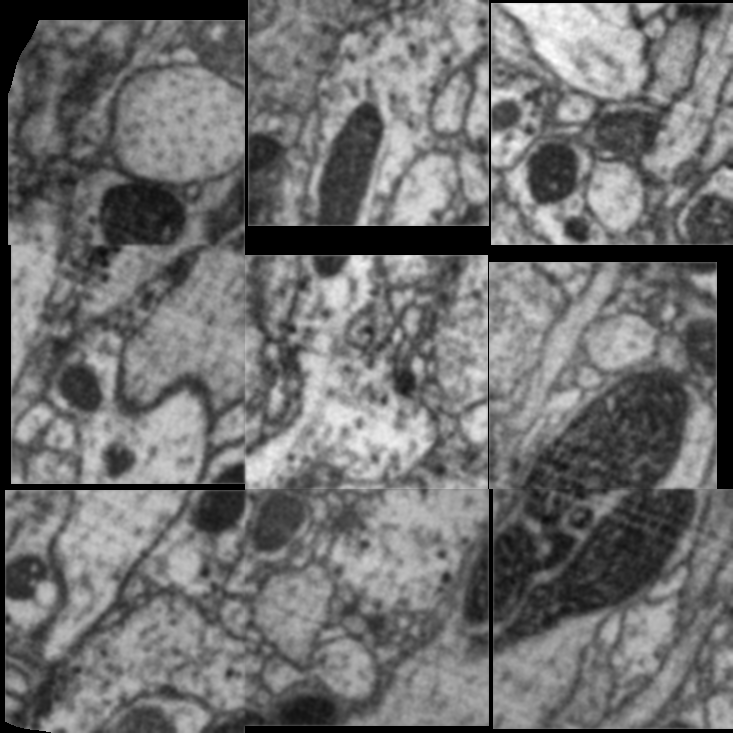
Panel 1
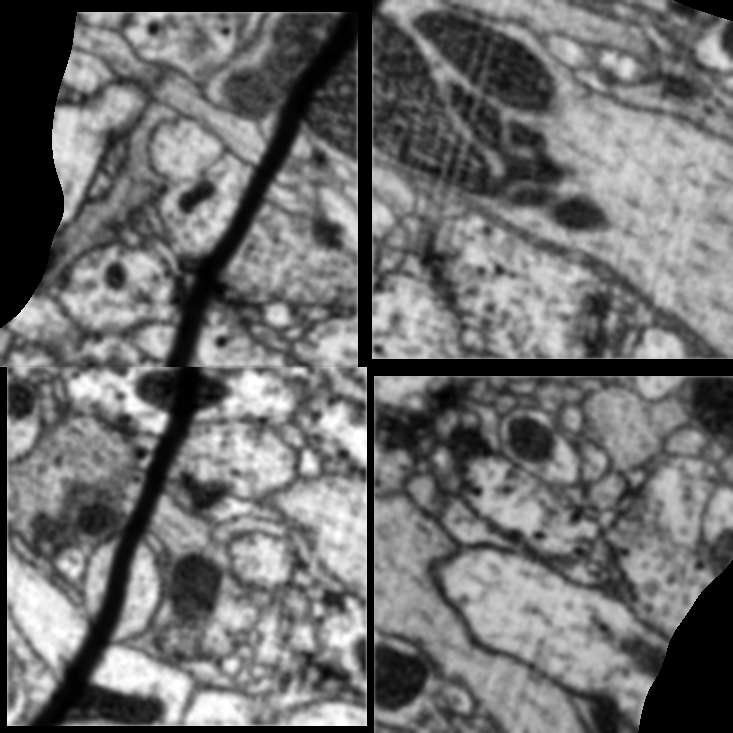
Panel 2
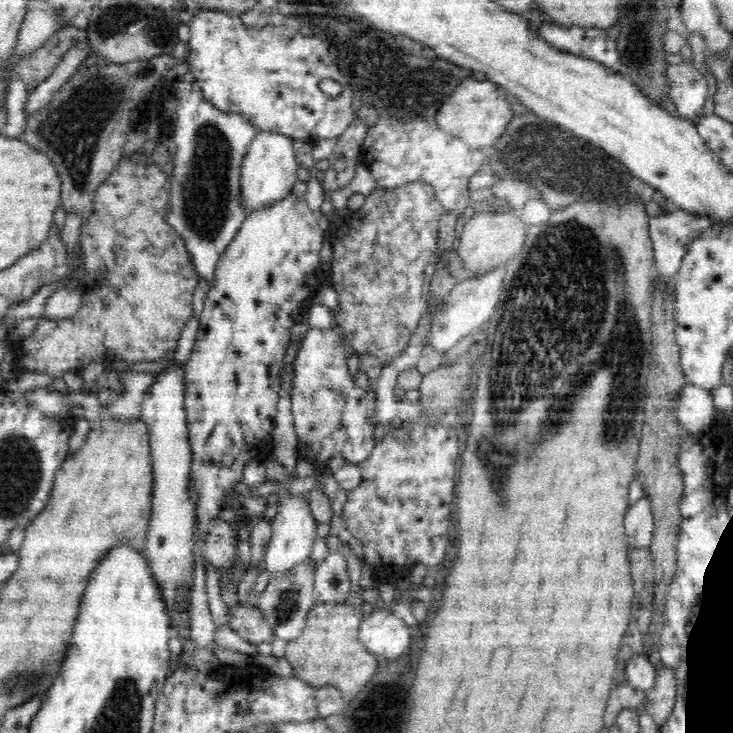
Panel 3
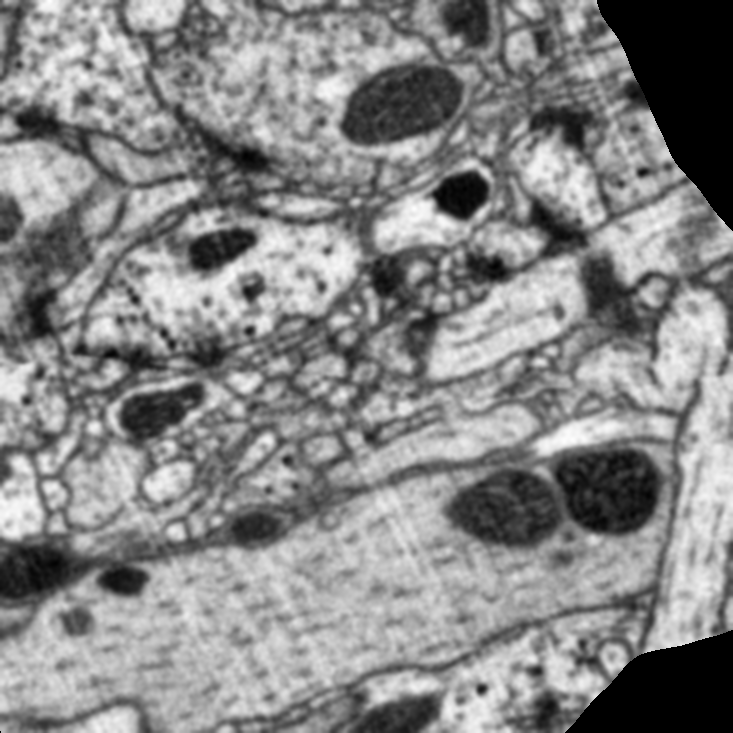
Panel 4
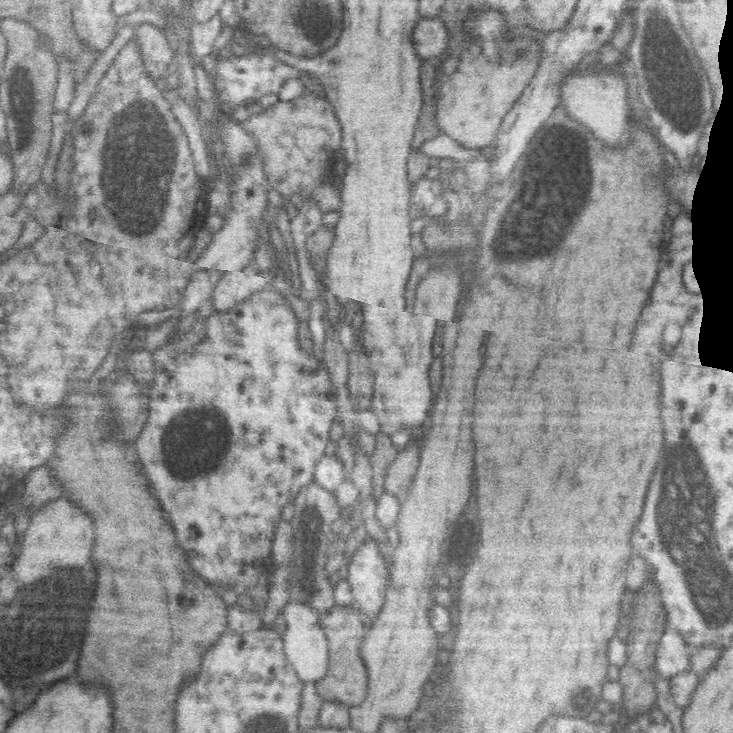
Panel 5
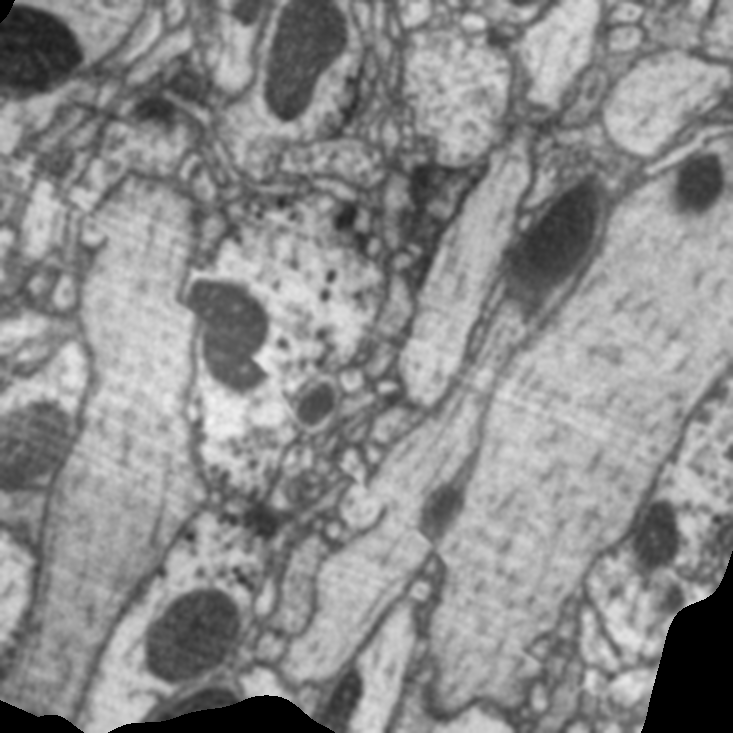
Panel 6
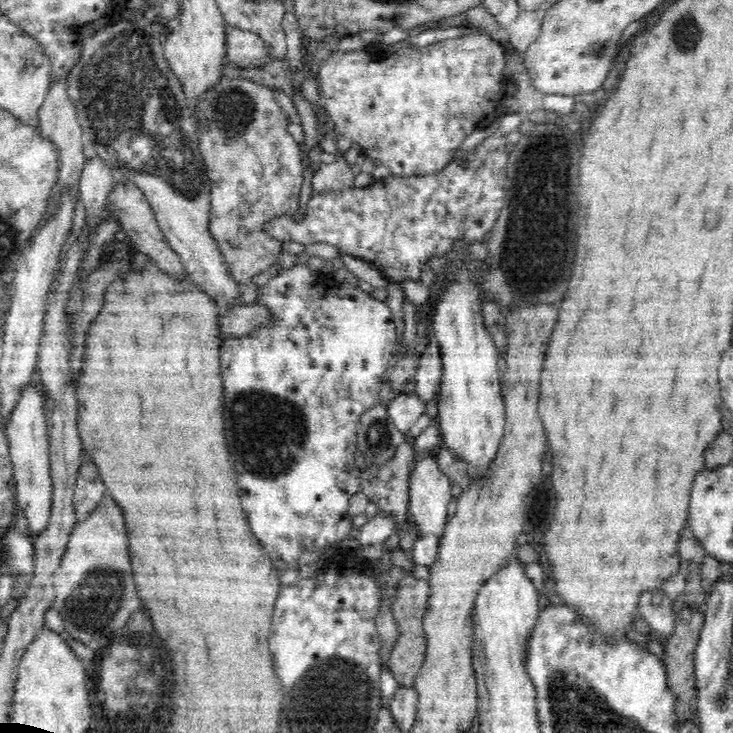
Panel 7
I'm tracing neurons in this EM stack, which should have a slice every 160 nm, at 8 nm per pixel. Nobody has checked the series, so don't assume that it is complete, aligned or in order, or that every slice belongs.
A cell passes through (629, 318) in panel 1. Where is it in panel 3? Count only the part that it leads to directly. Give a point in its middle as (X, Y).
(489, 240)

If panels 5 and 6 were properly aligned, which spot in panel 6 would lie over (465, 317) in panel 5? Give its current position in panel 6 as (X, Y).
(548, 313)

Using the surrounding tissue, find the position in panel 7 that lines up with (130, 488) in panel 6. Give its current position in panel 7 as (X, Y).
(214, 600)

